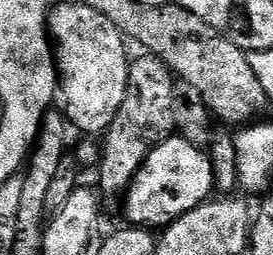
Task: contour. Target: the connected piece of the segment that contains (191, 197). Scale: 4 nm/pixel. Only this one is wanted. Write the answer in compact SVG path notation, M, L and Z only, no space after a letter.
M168 137L163 144L153 148L151 155L147 155L143 167L139 167L135 179L123 194L125 217L129 220L126 222L133 227L160 230L210 200L214 189L213 161L208 152L182 137Z

